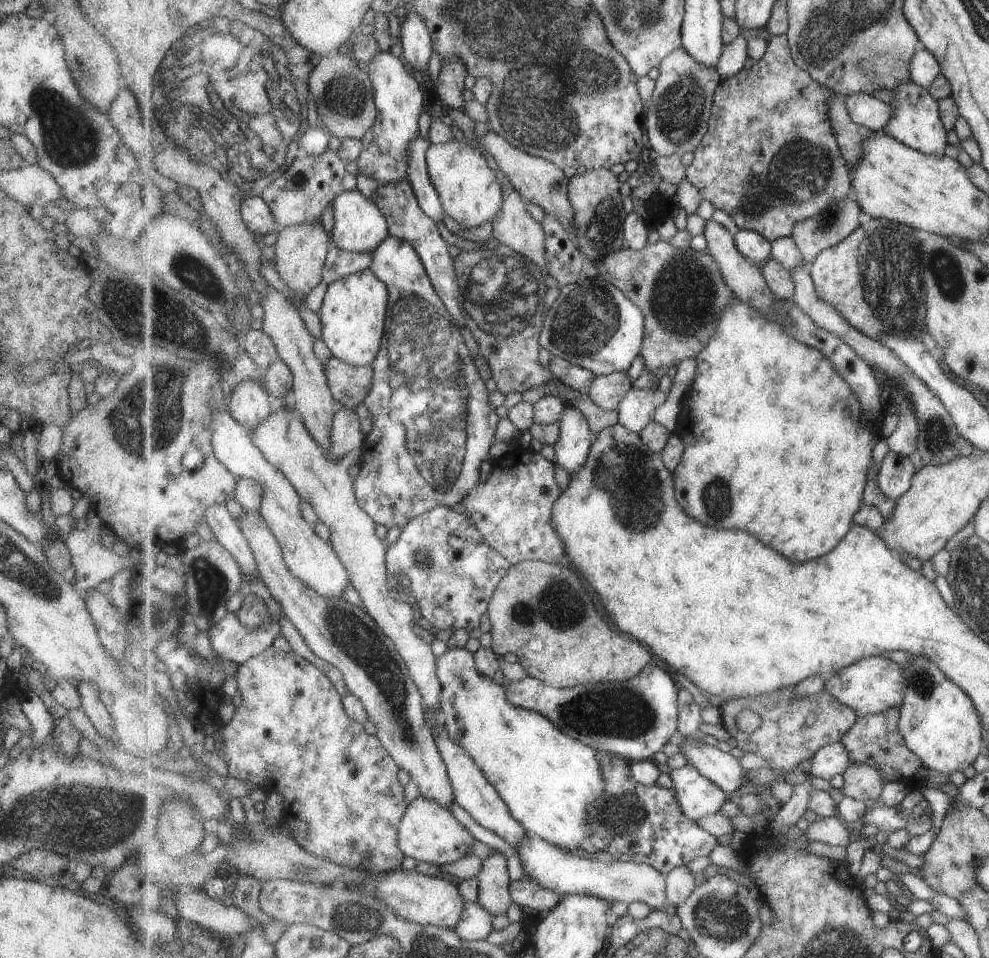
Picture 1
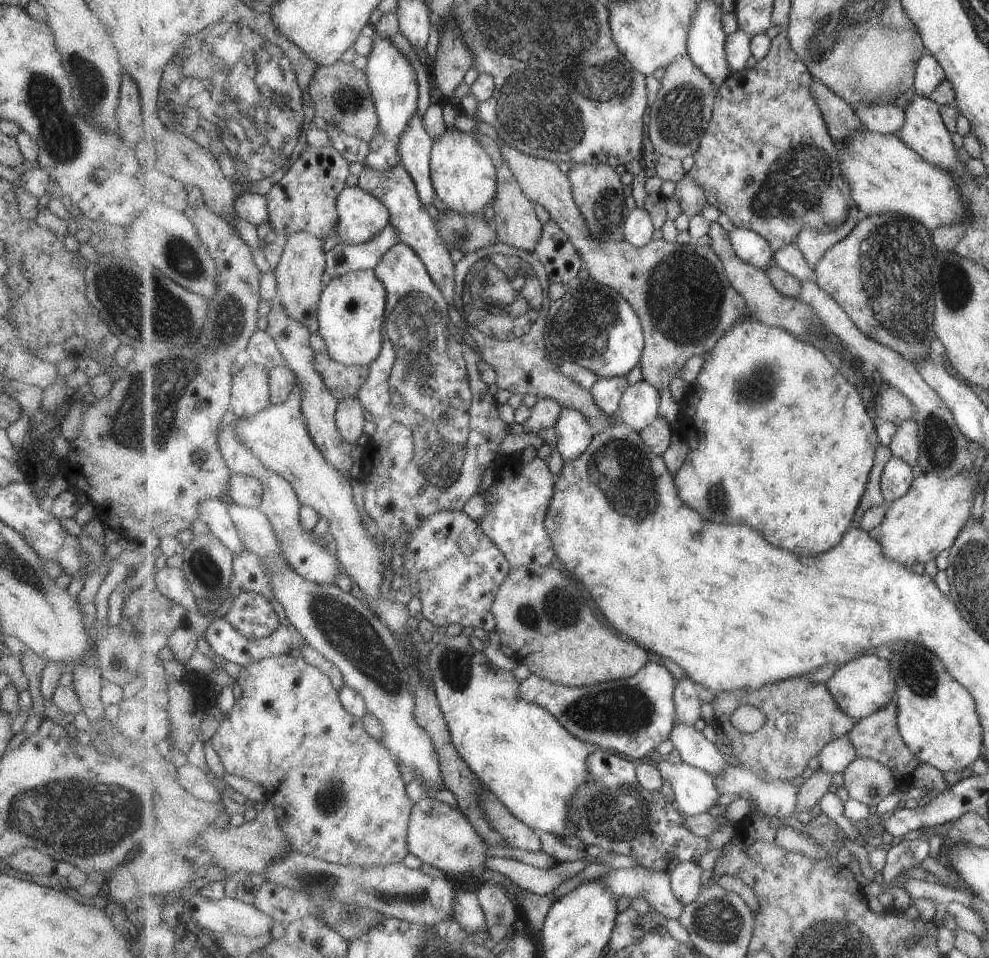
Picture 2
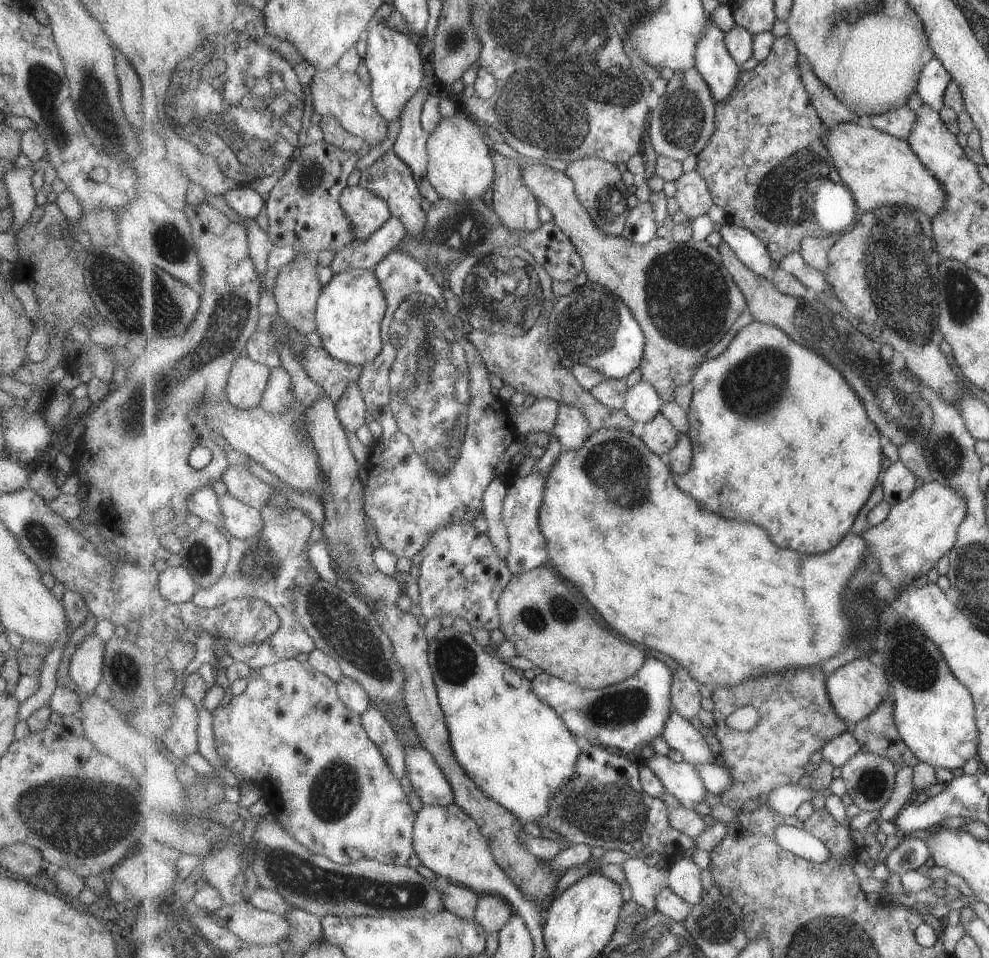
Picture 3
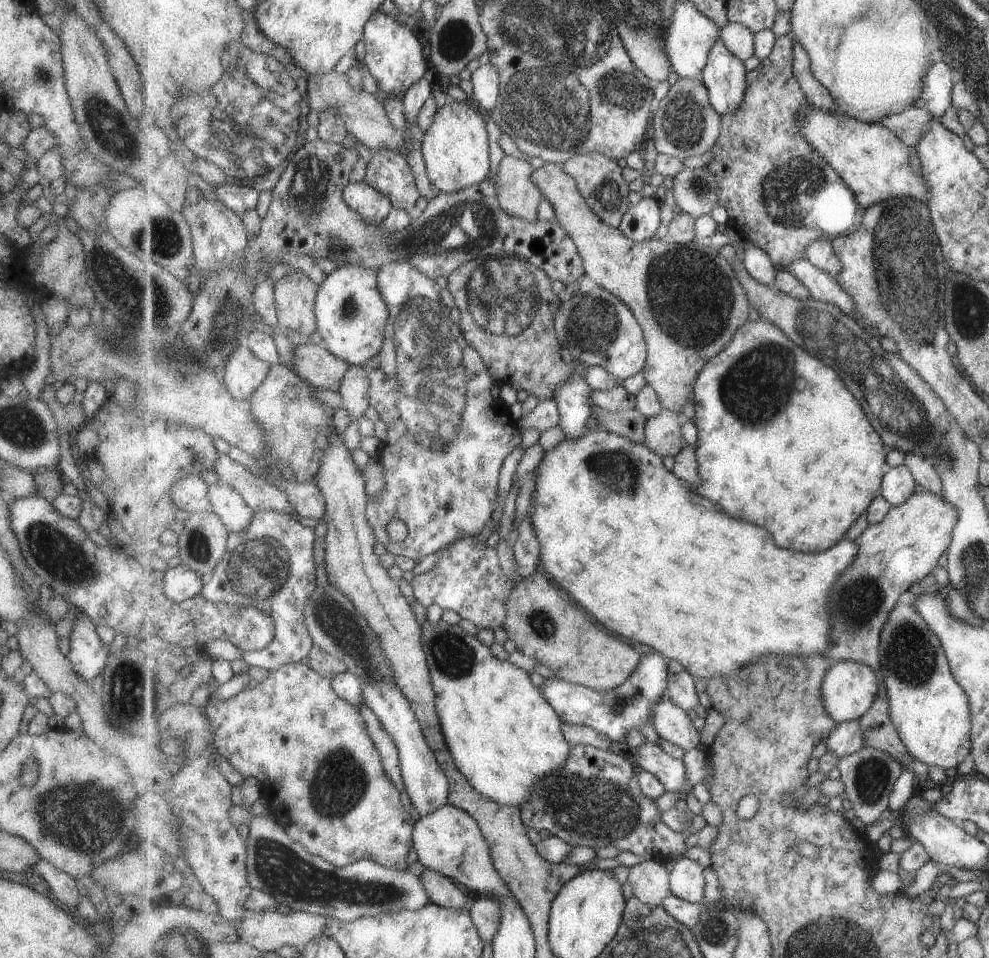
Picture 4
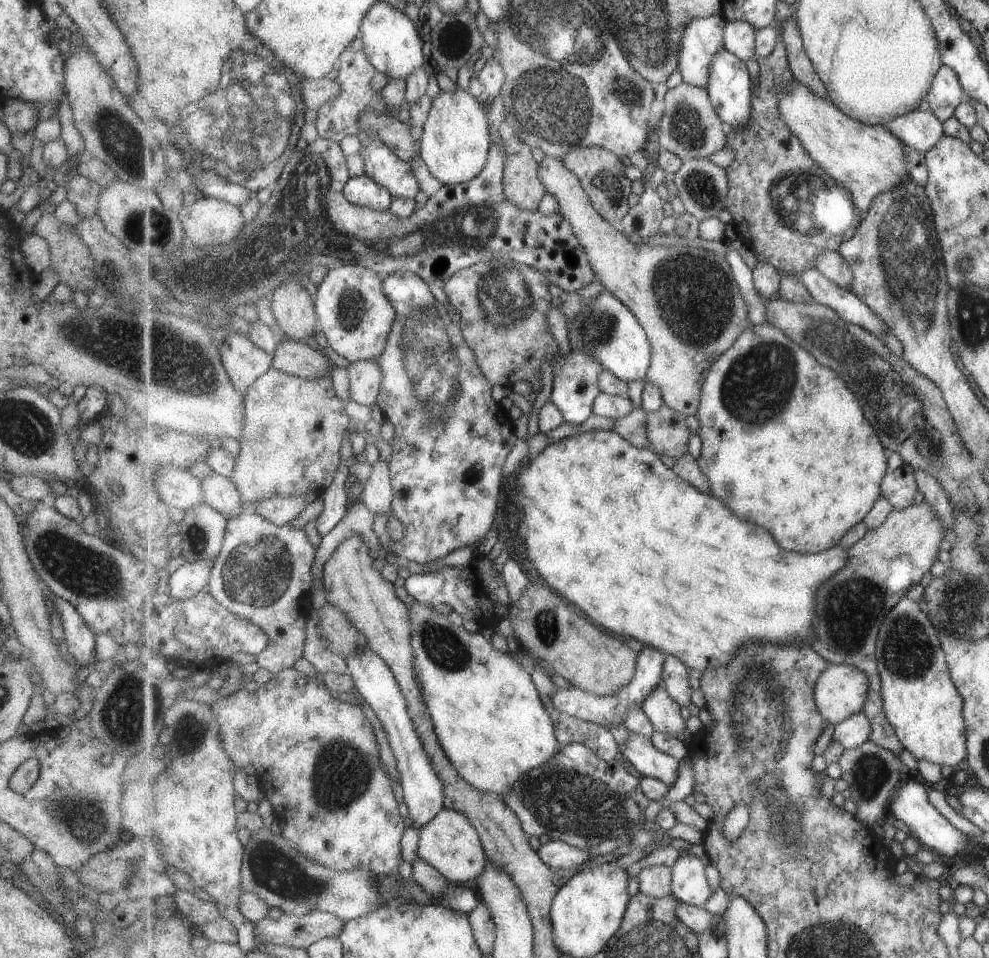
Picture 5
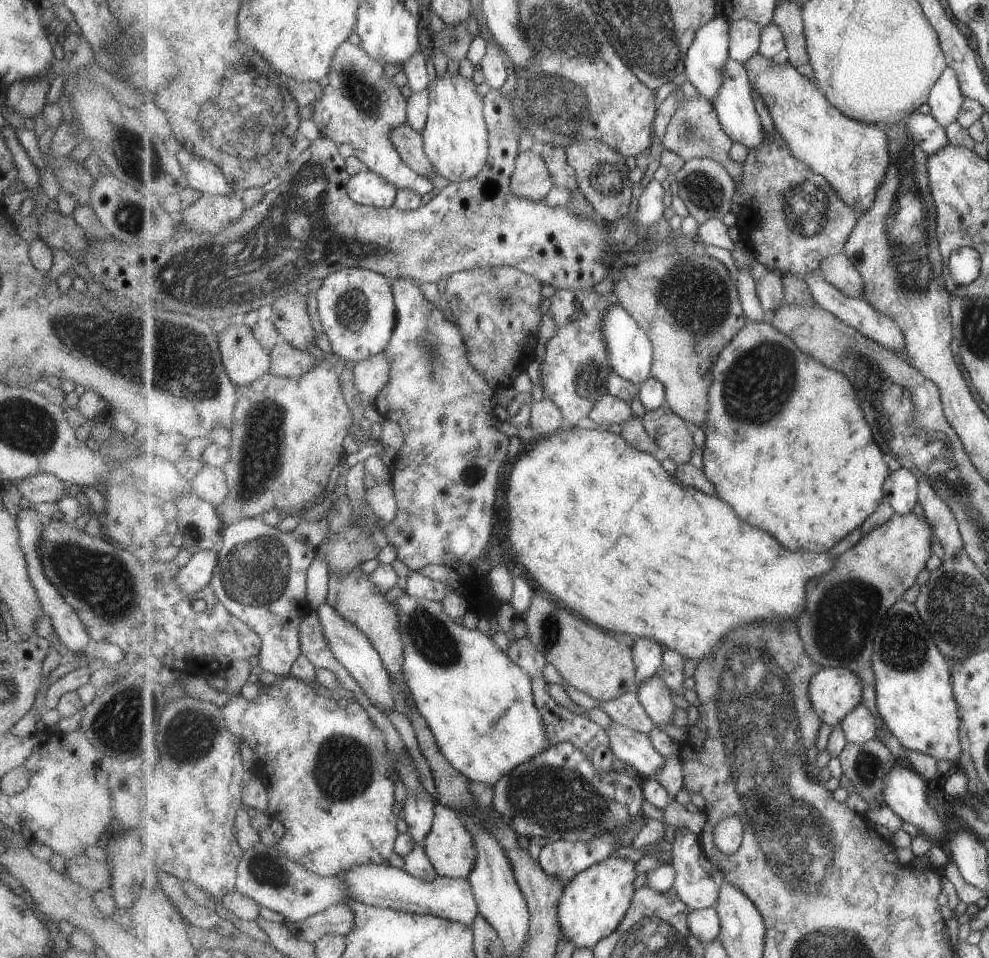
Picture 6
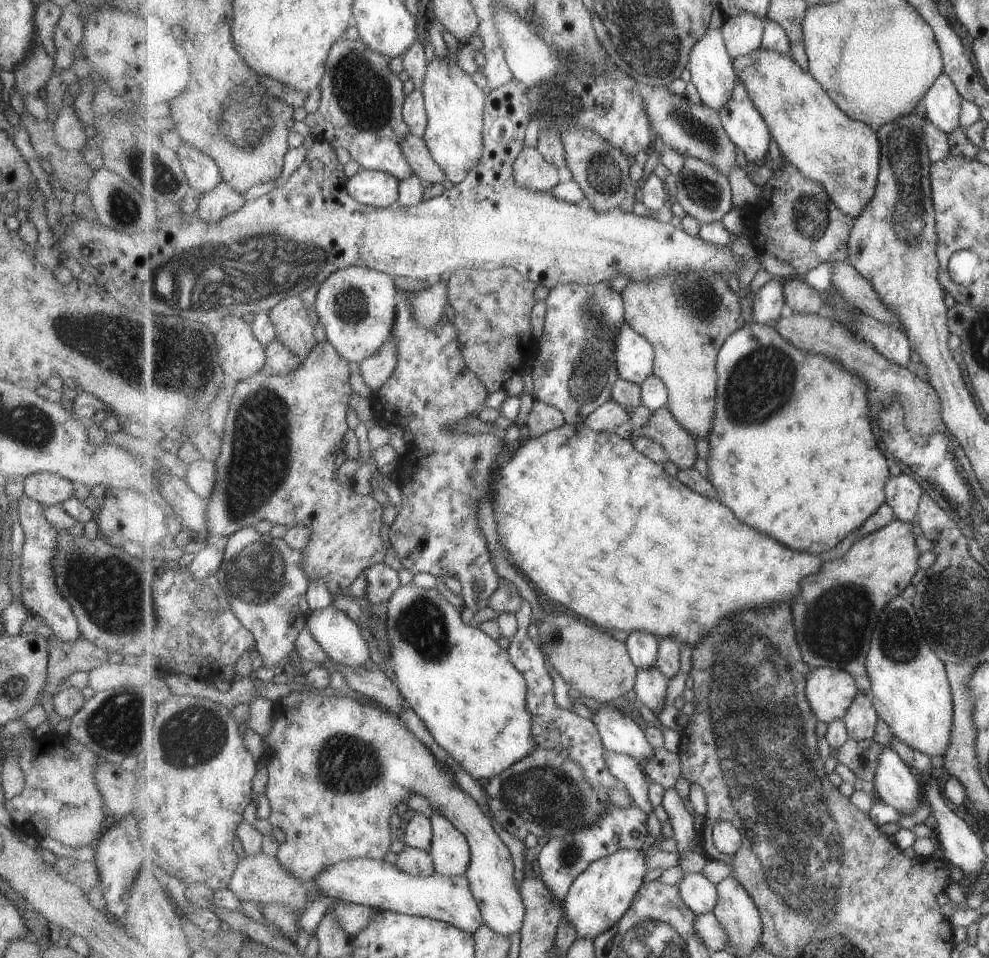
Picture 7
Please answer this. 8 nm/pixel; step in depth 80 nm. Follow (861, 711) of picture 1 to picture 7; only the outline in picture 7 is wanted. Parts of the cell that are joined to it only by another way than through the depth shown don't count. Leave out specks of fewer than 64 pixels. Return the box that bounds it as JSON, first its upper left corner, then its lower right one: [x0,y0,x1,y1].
[806,667,858,722]

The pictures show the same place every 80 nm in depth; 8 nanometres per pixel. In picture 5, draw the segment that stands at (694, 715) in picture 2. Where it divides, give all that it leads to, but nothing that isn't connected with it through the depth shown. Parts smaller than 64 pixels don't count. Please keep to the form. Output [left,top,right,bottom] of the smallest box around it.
[661,655,694,706]

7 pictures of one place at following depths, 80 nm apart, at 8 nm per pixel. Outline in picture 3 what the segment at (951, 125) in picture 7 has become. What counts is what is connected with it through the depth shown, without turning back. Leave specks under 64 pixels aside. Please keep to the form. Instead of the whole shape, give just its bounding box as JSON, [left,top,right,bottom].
[918,56,951,112]

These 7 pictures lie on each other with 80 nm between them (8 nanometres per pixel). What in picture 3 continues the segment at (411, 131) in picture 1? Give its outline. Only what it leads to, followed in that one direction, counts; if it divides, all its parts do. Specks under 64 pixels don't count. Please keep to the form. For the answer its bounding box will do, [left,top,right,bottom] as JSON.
[364,21,425,120]

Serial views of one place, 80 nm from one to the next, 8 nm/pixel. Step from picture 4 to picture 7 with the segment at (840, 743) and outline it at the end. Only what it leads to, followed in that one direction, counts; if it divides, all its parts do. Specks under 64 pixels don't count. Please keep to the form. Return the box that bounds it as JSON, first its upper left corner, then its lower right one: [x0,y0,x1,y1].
[844,690,879,741]

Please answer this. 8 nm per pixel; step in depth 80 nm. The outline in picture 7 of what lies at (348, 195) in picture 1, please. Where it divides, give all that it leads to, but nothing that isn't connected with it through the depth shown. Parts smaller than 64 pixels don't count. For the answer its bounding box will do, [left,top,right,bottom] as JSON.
[347,170,400,208]

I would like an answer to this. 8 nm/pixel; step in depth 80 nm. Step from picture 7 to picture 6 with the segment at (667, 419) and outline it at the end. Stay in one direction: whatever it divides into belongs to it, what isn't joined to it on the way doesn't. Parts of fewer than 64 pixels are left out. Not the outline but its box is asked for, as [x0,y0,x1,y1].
[643,400,695,465]

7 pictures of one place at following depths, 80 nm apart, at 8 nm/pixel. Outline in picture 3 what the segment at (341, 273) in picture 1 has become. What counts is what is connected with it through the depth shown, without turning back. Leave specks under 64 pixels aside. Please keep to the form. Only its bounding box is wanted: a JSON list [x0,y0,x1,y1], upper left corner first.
[333,216,408,273]

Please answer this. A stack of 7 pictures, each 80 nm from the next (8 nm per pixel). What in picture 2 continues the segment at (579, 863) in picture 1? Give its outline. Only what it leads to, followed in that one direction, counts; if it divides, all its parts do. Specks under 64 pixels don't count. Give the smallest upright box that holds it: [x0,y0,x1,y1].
[587,864,686,919]

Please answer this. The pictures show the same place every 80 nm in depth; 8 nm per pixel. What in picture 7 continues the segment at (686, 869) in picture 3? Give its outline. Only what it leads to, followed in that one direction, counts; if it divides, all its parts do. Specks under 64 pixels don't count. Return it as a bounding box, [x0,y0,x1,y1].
[662,788,719,916]

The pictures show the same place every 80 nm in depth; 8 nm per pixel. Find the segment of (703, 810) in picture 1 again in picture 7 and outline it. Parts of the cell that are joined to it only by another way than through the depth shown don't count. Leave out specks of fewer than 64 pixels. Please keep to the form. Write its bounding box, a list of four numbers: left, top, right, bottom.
[591,703,656,764]

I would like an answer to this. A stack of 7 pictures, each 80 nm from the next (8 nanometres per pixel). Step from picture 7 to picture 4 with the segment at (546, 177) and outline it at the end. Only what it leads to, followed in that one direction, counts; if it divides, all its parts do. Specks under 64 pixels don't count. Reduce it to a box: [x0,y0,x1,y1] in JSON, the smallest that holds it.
[495,155,544,221]

